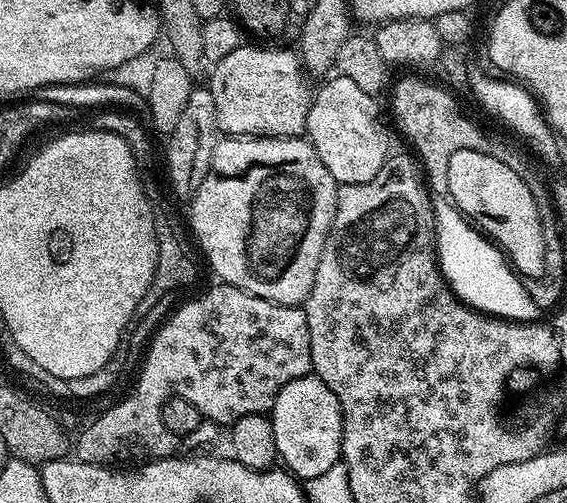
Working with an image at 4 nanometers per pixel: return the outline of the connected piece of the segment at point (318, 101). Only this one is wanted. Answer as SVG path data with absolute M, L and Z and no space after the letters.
M339 73L326 78L322 83L325 84L316 88L313 103L307 113L305 135L312 143L319 161L327 165L327 173L331 173L337 184L359 185L363 181L371 181L371 177L383 169L390 154L389 135L377 112L378 100L363 93L355 81Z

